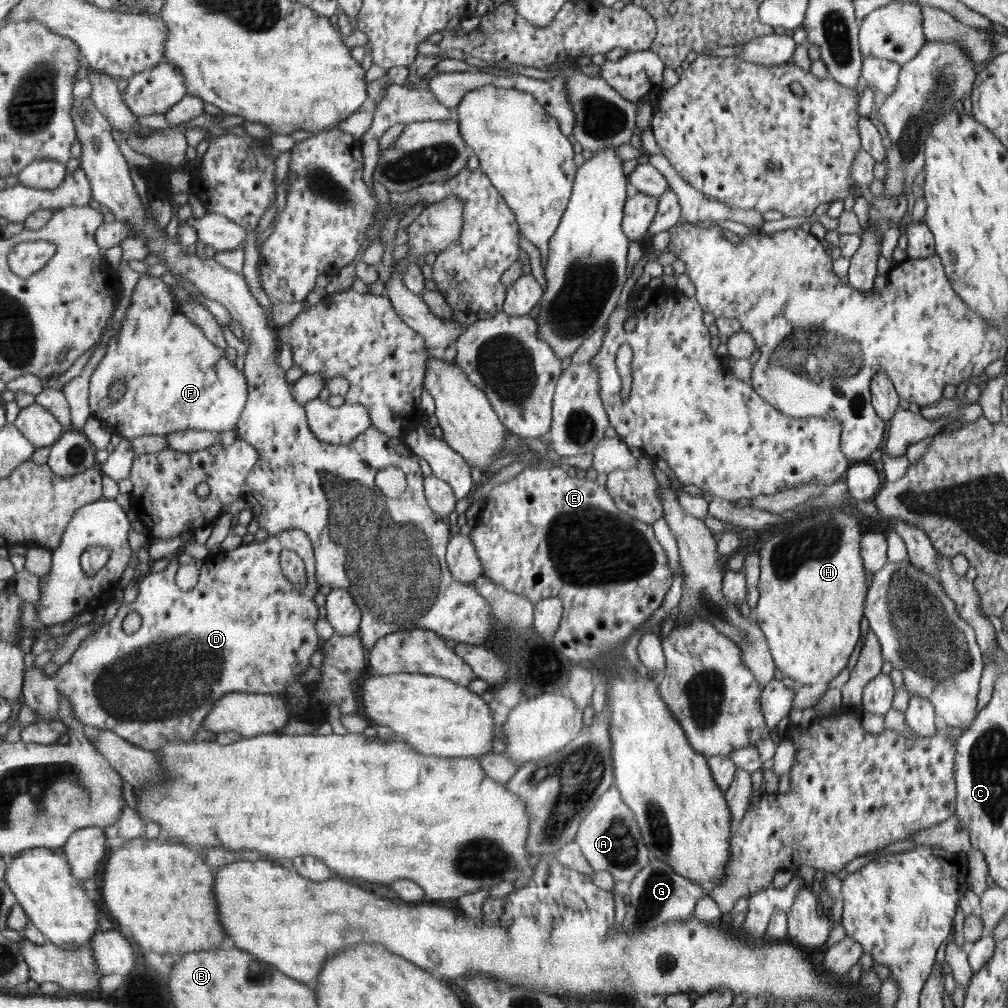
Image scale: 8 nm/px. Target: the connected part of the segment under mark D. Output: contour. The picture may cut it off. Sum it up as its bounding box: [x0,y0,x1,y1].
[54,528,318,751]

